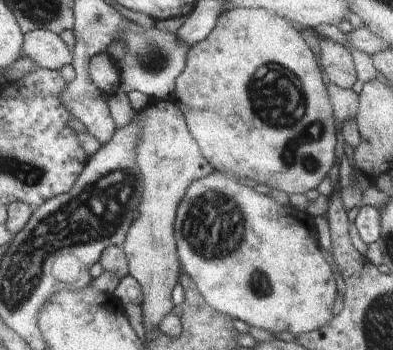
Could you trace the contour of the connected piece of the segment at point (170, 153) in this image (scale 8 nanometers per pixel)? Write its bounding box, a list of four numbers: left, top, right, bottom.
[123,100,216,334]

